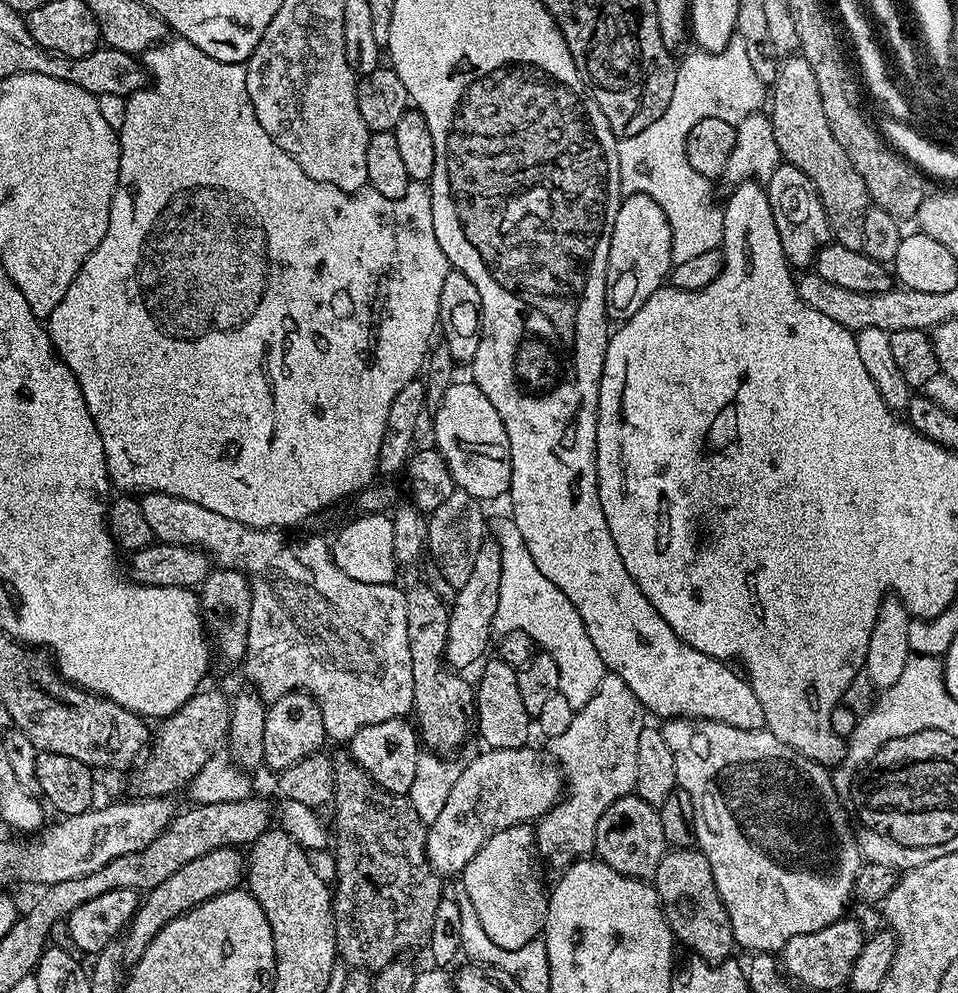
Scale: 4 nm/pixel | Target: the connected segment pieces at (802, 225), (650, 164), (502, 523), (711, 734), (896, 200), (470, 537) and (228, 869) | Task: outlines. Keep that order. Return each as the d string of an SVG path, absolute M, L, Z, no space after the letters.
M781 162L774 174L770 174L766 191L770 210L774 214L774 226L778 226L778 238L789 265L796 270L807 269L815 261L818 250L830 240L826 210L818 198L814 182L810 182L810 178L806 178L798 166Z
M734 38L721 52L692 50L684 61L681 59L676 69L674 94L670 97L670 106L666 106L662 118L650 122L646 130L638 130L638 134L630 138L617 139L620 191L624 196L646 194L646 198L654 198L654 202L662 206L666 222L670 222L673 264L686 262L697 254L706 254L706 250L720 248L724 243L724 214L719 207L712 205L713 181L698 174L698 170L690 166L690 158L686 158L686 138L690 130L702 122L702 118L722 118L737 125L752 112L761 111L765 104L766 86L750 66L750 58L746 58L746 46L742 46L739 38Z
M504 518L498 521L493 528L491 525L490 532L502 558L498 614L494 614L493 633L526 630L537 649L549 652L558 662L559 692L566 702L570 702L573 710L586 706L598 690L606 669L598 650L594 650L594 642L590 642L590 634L586 634L586 626L578 610L574 610L574 602L570 602L570 598L566 598L566 594L562 594L562 590L558 590L558 586L554 586L554 582L538 570L538 566L534 566L534 558L530 558L530 550L526 550L526 542L513 520Z
M668 718L659 725L666 746L670 746L670 754L674 754L674 770L676 783L686 794L690 794L694 802L694 818L696 819L696 844L698 850L710 862L710 870L714 874L714 882L718 886L718 894L726 906L726 914L730 914L730 926L734 930L734 938L742 949L749 948L749 953L779 953L790 942L790 938L798 938L798 934L814 934L814 930L822 930L836 920L845 919L848 903L853 903L856 876L860 873L862 863L861 852L856 844L856 832L848 825L848 816L844 813L844 804L832 785L832 772L823 764L815 764L810 758L798 754L786 742L774 738L774 734L764 728L754 730L738 730L738 726L730 726L726 722L713 720L689 720L687 718Z
M812 48L810 56L804 57L806 62L810 62L810 70L814 70L814 78L818 81L818 94L822 94L822 110L826 110L826 122L830 131L834 133L834 138L838 138L838 146L846 150L846 158L854 162L854 170L862 174L869 201L901 222L911 221L926 195L925 174L889 145L874 124L864 117L864 112L856 101L858 90L846 82L846 73L844 68L840 68L838 58L828 58L828 52L812 52Z
M457 490L438 506L427 517L428 547L427 555L431 563L436 564L442 572L442 577L456 589L466 586L470 573L474 570L474 554L486 539L486 524L484 528L484 512L481 501L475 500L470 494Z
M236 846L210 850L210 854L202 854L202 858L194 858L194 862L186 862L186 866L174 870L174 874L166 878L166 882L158 882L158 886L154 886L146 893L140 907L133 914L132 921L122 936L123 963L131 966L138 958L142 958L142 954L146 954L146 946L150 946L150 942L160 933L162 926L218 894L237 891L245 880L246 856Z

